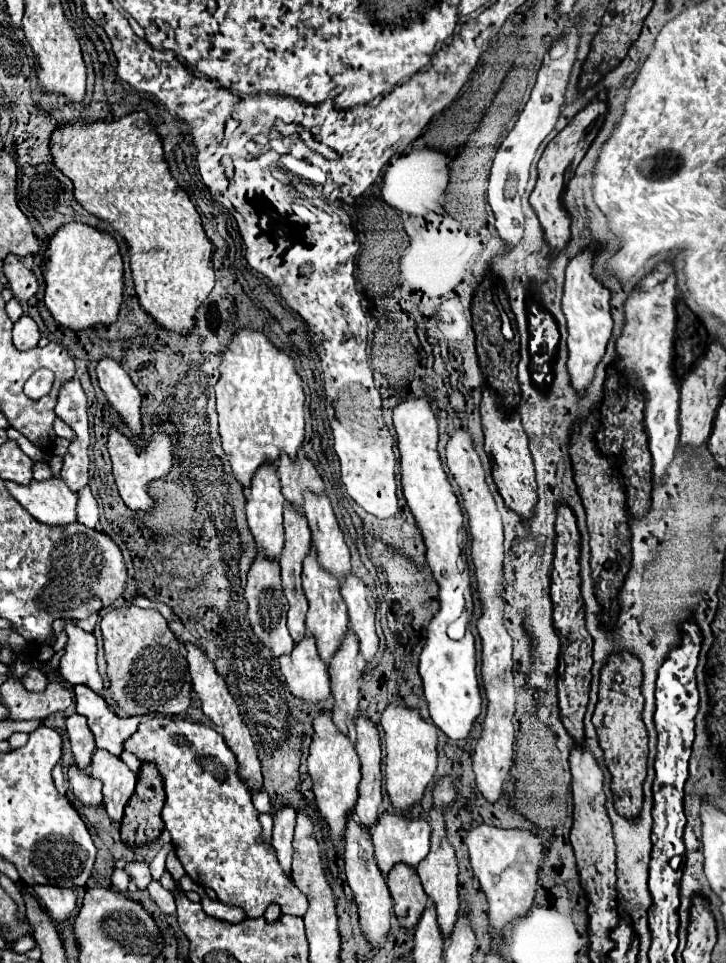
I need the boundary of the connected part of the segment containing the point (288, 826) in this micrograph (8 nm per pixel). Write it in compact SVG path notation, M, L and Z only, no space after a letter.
M281 808L275 816L275 828L273 828L273 840L271 846L275 848L277 860L281 868L285 870L285 876L291 878L291 842L293 842L293 826L295 826L295 810L293 808Z

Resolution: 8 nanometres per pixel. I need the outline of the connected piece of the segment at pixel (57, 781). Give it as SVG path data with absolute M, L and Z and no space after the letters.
M60 763L55 766L52 770L52 777L54 780L54 784L58 792L62 795L66 795L66 779L63 773L63 769Z

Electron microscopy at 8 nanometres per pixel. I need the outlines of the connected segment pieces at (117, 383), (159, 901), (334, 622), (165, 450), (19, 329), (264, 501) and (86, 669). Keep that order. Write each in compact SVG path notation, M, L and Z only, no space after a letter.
M105 358L99 360L97 364L97 380L109 404L119 412L123 424L131 430L135 438L141 438L143 436L141 394L131 382L129 374L117 362Z
M153 880L153 882L147 886L147 892L149 892L151 900L159 906L159 910L161 910L163 914L175 914L175 898L173 898L173 894L171 894L169 890L165 890L159 882Z
M311 546L311 554L303 562L303 594L309 602L309 610L307 610L307 618L305 618L307 632L315 638L317 652L319 652L321 660L329 666L329 658L333 658L333 654L341 648L341 642L345 640L345 634L347 634L347 606L339 594L337 580L331 578L319 566L313 546Z
M157 426L157 428L153 428L153 440L141 448L141 446L133 444L131 440L127 440L121 432L111 430L107 448L109 448L111 462L113 462L113 478L115 478L115 484L117 484L117 490L121 494L123 502L131 510L149 510L149 508L153 508L153 500L147 494L147 484L155 478L163 478L171 470L173 452L175 452L173 444L171 444L171 438Z
M21 316L15 326L13 326L13 344L17 350L29 350L29 348L35 348L41 334L39 334L39 328L37 324L33 322L33 318L29 316Z
M261 466L257 474L251 480L251 488L247 492L247 524L249 530L257 542L257 548L265 558L271 558L273 562L279 560L281 550L283 550L283 494L279 486L279 476L275 466Z
M65 620L67 644L59 664L59 676L69 684L85 684L97 694L103 690L103 678L97 670L97 642L91 632L77 626L75 620Z

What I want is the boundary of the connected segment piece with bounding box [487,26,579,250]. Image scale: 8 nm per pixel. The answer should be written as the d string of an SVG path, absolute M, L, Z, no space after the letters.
M573 26L569 34L565 34L563 38L559 38L549 54L543 60L543 66L537 74L537 84L531 92L529 102L525 104L515 128L509 132L509 136L503 140L501 148L495 154L493 160L493 168L491 168L491 176L489 176L489 204L491 210L495 214L495 230L497 236L501 238L501 242L505 244L505 250L513 250L521 238L523 238L523 224L525 224L525 214L521 210L521 196L525 192L527 186L527 178L529 178L529 166L533 162L533 156L539 148L539 144L543 142L543 138L553 130L559 112L561 112L561 104L563 104L563 92L569 80L569 72L571 66L575 62L575 52L577 52L577 38L579 38L579 28Z

